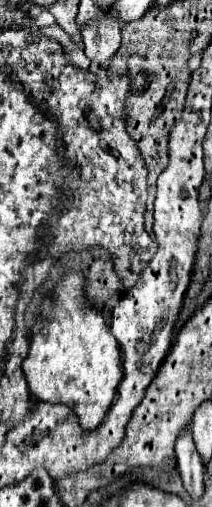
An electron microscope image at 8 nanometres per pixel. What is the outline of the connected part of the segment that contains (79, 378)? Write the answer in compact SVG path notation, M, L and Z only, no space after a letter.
M70 271L58 283L54 295L50 299L46 299L46 303L42 305L42 321L44 321L44 327L42 327L42 331L36 331L32 335L28 357L22 363L28 391L38 401L68 405L78 415L78 423L84 431L96 429L102 423L102 419L106 417L106 413L114 401L118 383L122 379L120 349L118 349L118 343L114 341L114 335L110 333L102 313L86 303L86 299L84 299L84 275L80 271Z

